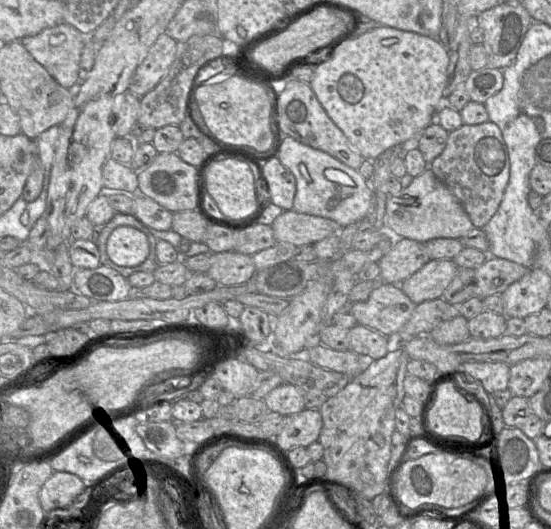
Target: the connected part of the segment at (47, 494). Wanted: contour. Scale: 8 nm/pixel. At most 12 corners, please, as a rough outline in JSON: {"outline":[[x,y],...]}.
{"outline":[[53,472],[39,492],[45,513],[67,508],[85,489],[68,472]]}

